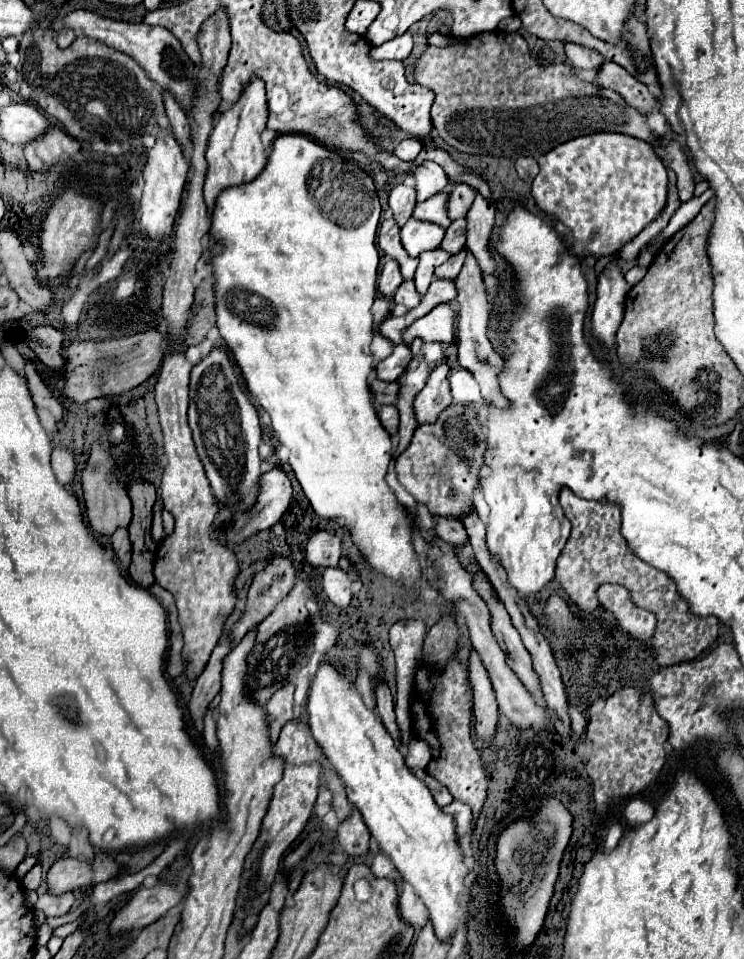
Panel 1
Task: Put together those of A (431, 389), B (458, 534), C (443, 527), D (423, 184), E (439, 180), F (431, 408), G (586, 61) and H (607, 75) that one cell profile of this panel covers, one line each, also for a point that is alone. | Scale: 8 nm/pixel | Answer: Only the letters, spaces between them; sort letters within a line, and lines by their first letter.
A F
B C
D E
G
H

